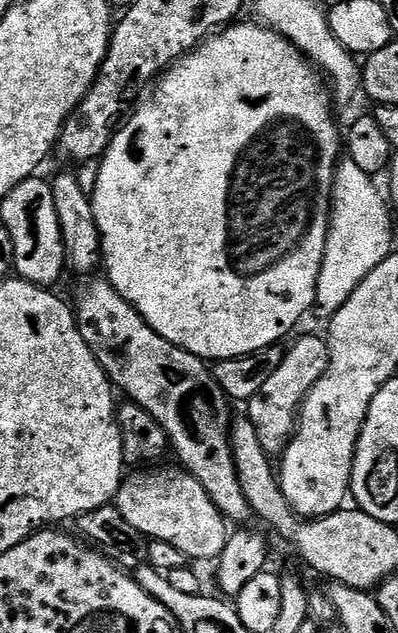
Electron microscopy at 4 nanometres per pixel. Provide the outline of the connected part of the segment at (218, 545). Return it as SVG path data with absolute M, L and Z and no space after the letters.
M160 467L133 472L136 473L133 477L132 474L125 476L114 498L116 508L126 523L130 523L130 527L134 527L145 538L170 543L182 551L185 558L215 562L230 536L230 525L224 514L218 511L210 495L206 495L202 483L185 473L183 468L156 468Z

